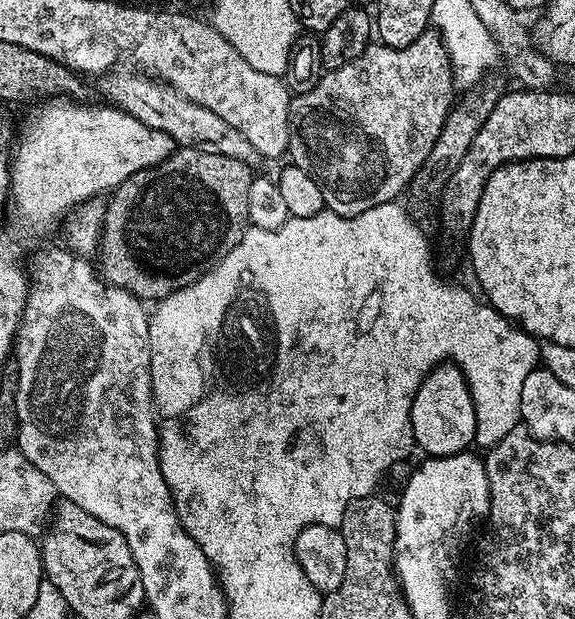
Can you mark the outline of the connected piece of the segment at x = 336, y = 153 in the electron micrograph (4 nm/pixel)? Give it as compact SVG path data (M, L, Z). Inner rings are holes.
M427 30L419 38L415 38L415 42L411 42L411 46L406 48L388 48L387 45L380 42L370 43L369 47L363 50L363 54L359 54L359 58L355 58L338 68L328 69L315 87L306 92L296 93L292 97L289 108L290 140L287 151L288 159L293 166L305 171L318 183L323 194L325 208L340 216L358 216L363 214L363 210L371 210L380 204L396 201L398 199L397 195L404 188L406 191L410 187L413 177L417 175L418 170L423 166L427 154L431 154L431 146L435 146L435 142L441 133L441 127L445 125L445 119L449 117L449 109L455 103L453 88L455 89L453 67L449 64L449 55L441 45L441 37L437 35L436 31Z

